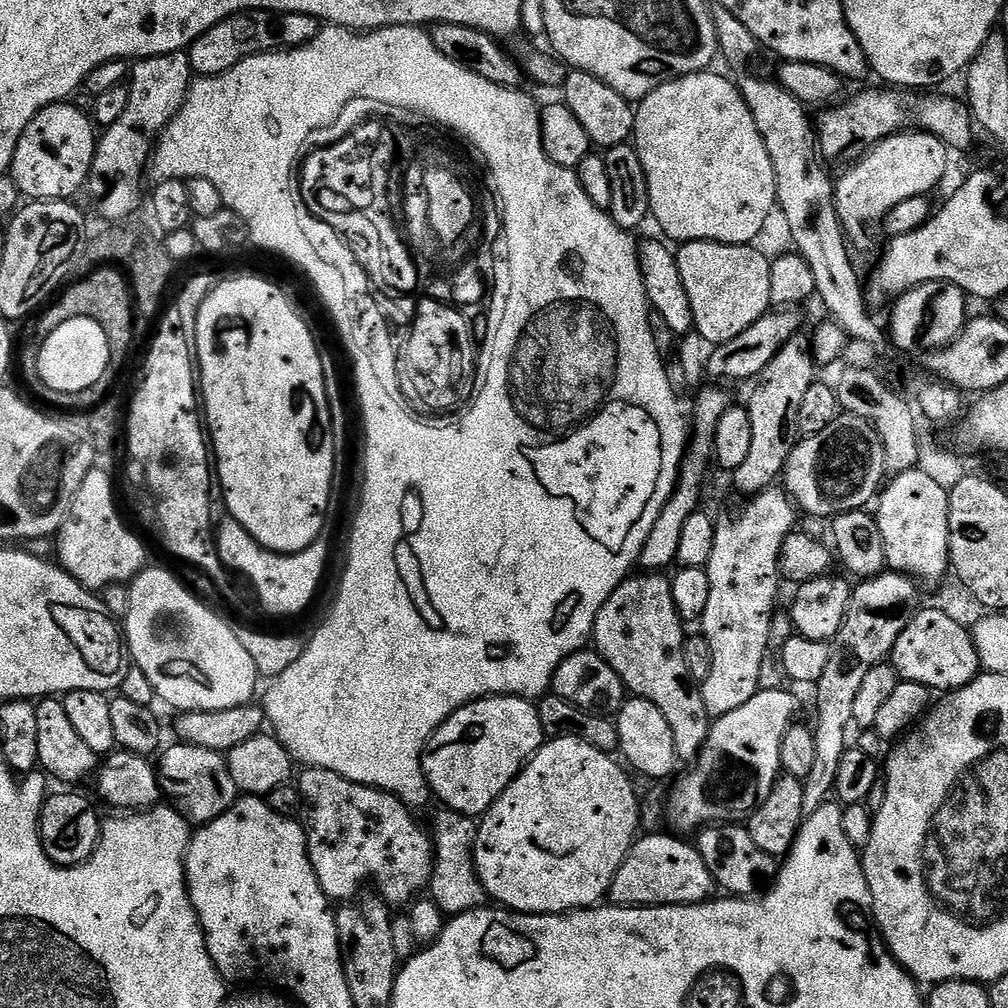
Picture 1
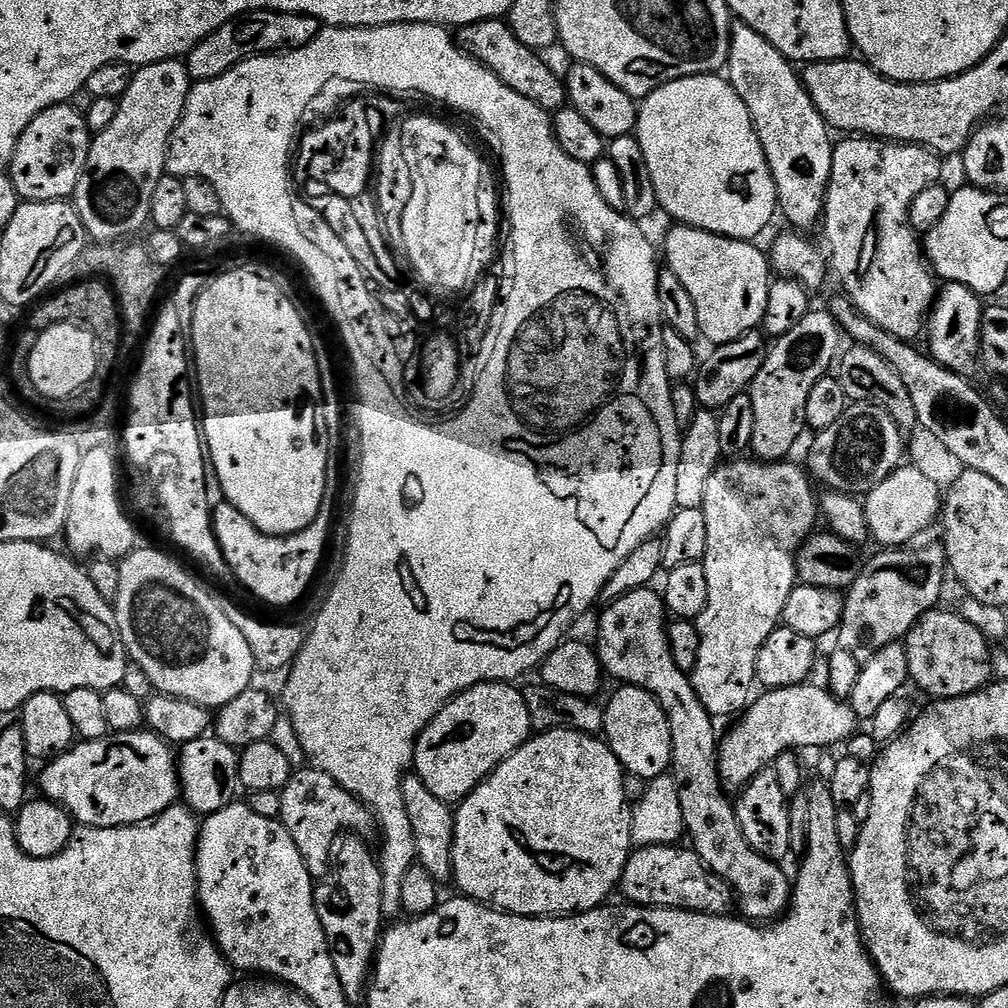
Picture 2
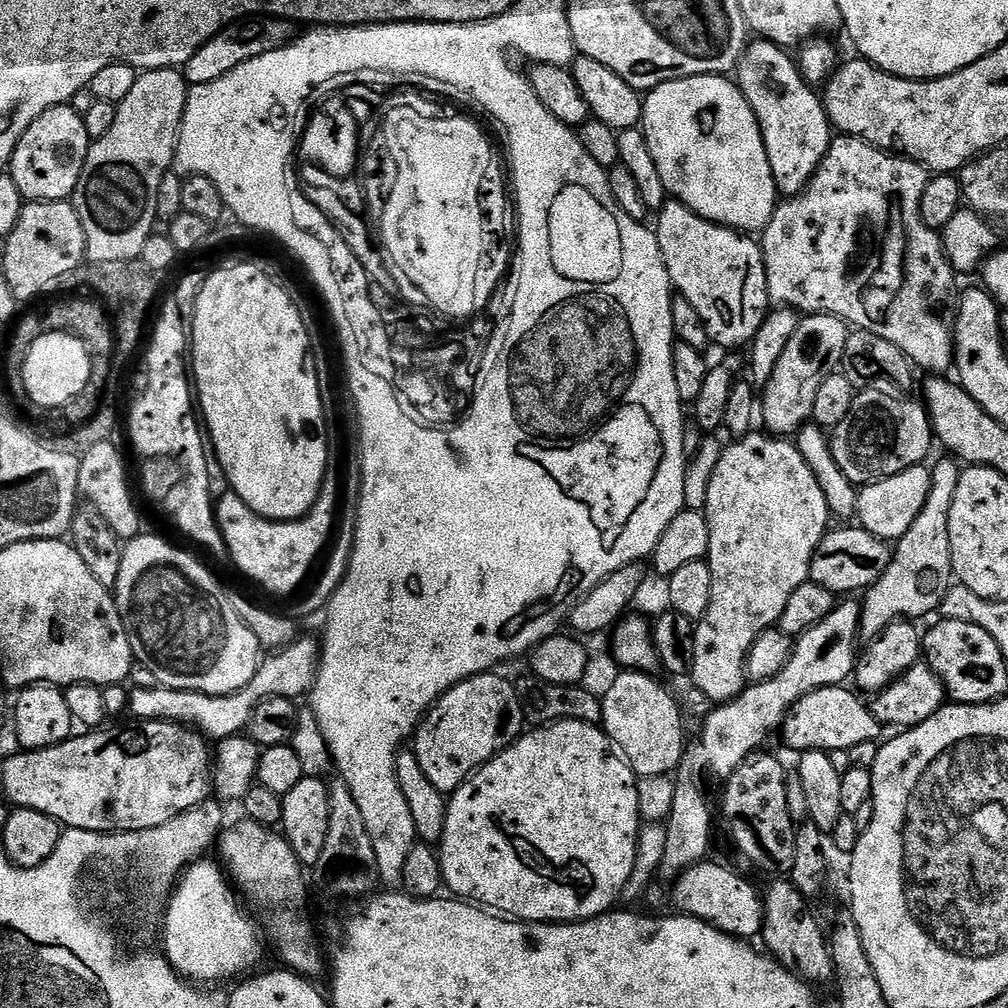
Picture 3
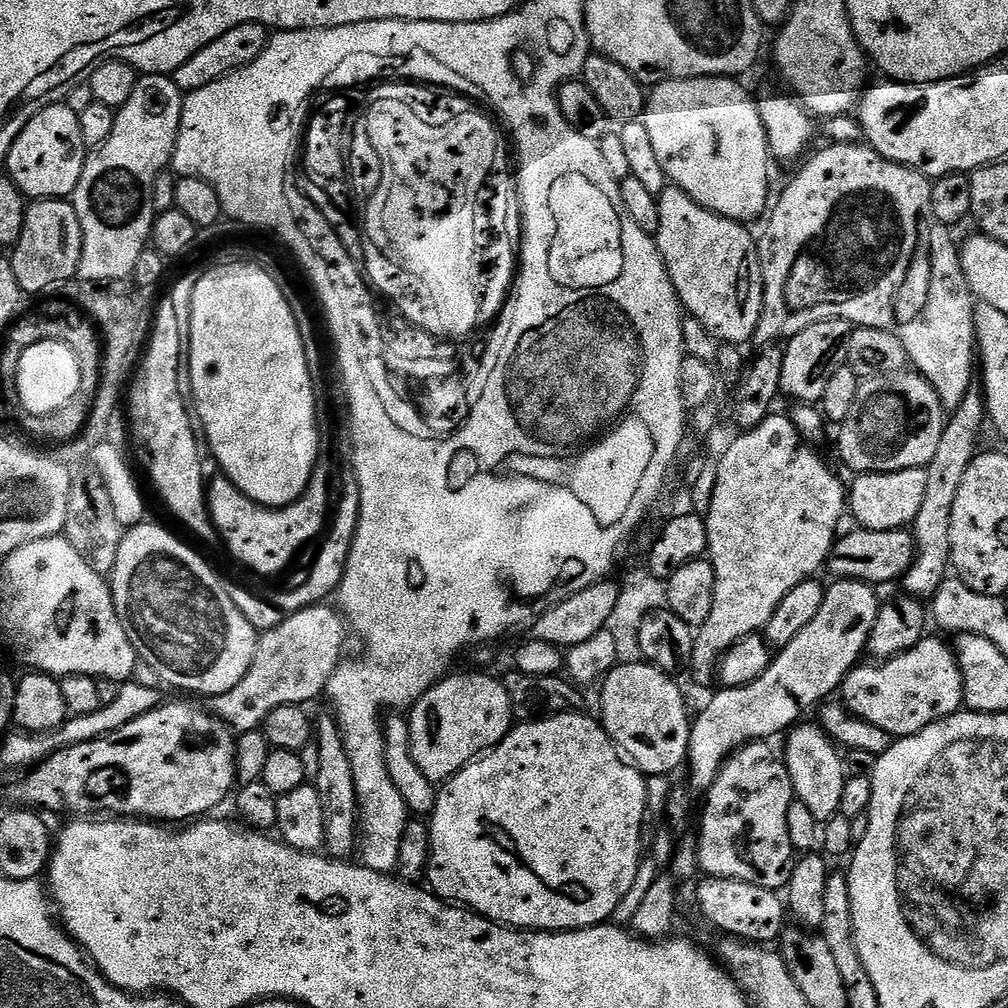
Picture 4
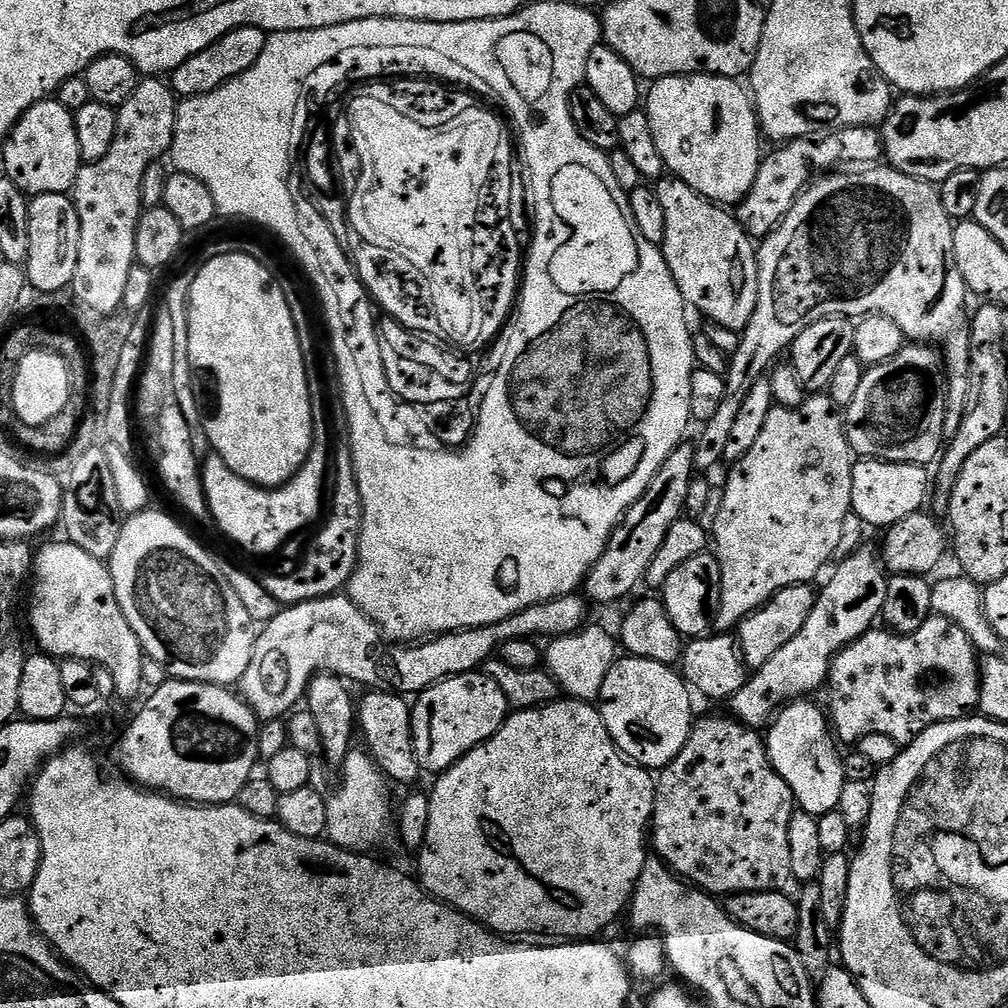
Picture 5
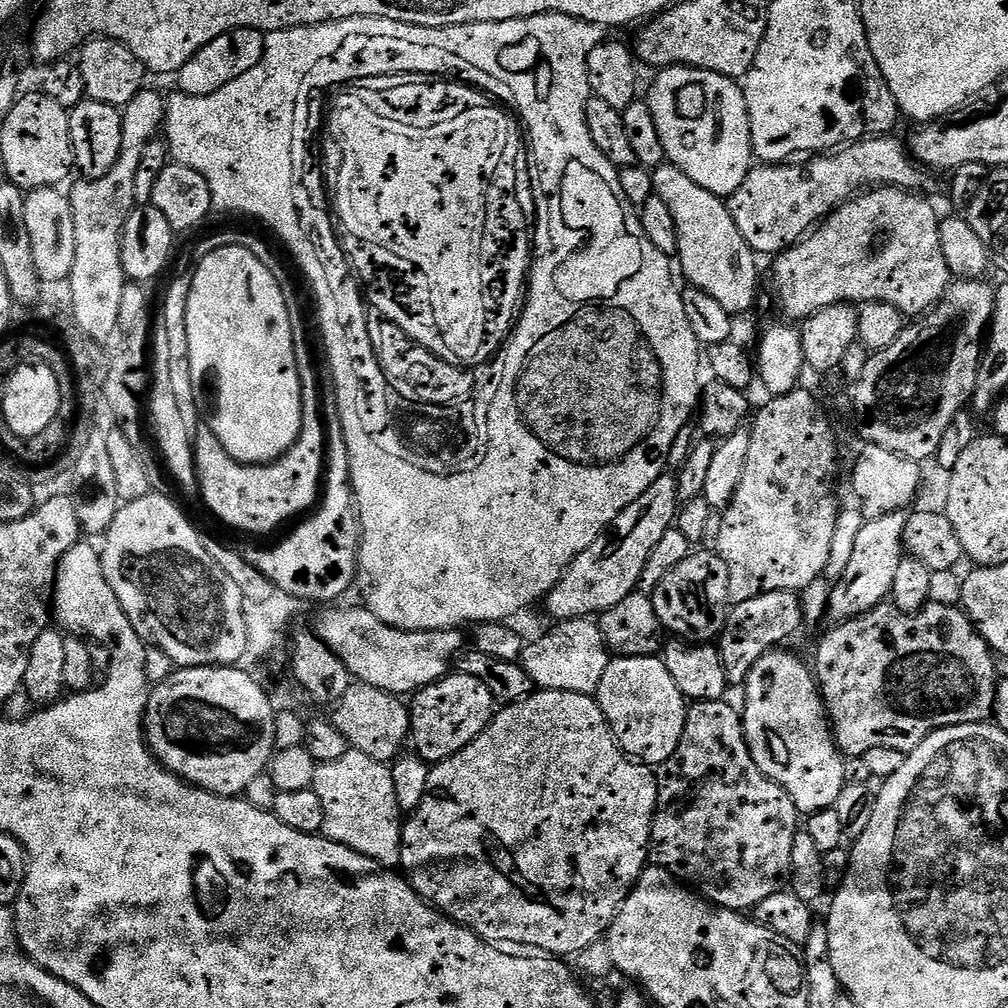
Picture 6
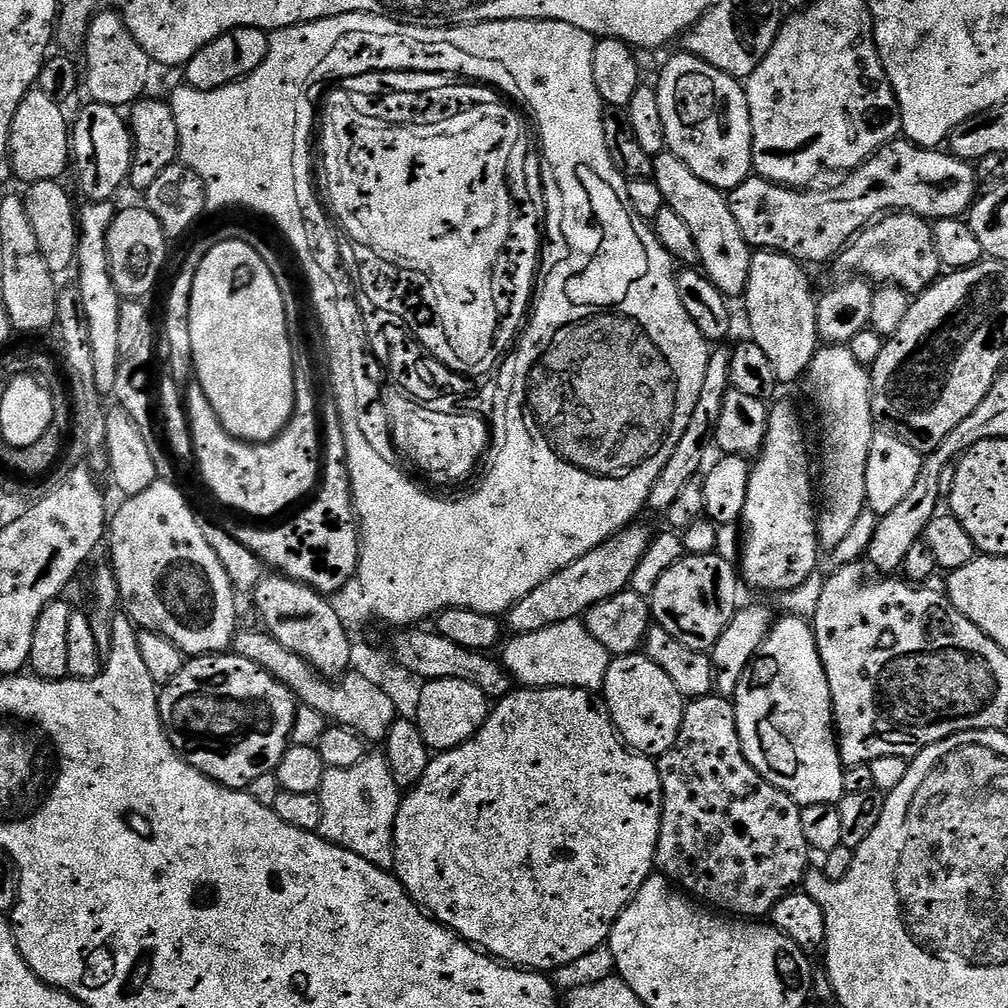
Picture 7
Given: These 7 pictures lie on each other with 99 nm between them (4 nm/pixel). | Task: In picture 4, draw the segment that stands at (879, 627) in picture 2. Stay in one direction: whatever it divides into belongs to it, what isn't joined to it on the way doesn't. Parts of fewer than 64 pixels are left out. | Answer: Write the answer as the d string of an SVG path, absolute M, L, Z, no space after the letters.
M973 382L962 406L947 417L944 433L938 441L938 451L934 453L934 458L930 458L926 468L926 494L910 525L910 531L916 538L916 557L902 578L903 591L907 595L932 598L946 579L952 558L950 522L954 514L954 498L958 498L958 486L962 486L962 478L966 478L966 470L970 470L970 462L978 454L976 443L980 440L984 424L986 428L984 390L979 383Z

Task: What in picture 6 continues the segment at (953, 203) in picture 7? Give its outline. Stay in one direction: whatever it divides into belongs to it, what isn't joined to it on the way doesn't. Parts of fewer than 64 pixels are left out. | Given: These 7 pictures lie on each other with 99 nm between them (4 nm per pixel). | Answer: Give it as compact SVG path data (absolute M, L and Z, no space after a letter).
M896 134L869 136L841 147L831 154L820 154L809 160L812 160L809 164L796 164L800 162L757 163L746 174L742 186L738 186L738 190L734 190L734 194L727 197L726 203L730 210L730 218L734 218L734 226L738 226L738 234L742 234L742 238L746 238L752 251L761 257L775 258L787 248L793 248L799 244L824 217L829 216L841 204L851 200L861 190L868 190L873 186L924 190L920 188L928 184L929 173L913 160L909 145L905 141L903 144Z

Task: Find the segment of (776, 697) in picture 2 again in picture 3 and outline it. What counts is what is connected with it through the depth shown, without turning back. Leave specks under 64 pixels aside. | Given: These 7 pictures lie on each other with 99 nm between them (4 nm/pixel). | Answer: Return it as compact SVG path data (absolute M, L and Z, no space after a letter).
M848 686L823 688L806 694L806 698L794 705L784 718L782 733L784 732L785 742L796 754L811 751L844 754L849 748L859 746L862 742L879 741L882 725L871 707L859 699L863 700Z

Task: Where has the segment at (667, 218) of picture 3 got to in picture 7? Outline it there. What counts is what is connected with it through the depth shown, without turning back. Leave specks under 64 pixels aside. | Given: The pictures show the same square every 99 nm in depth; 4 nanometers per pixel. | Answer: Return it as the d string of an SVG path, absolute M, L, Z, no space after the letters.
M667 150L652 157L650 179L656 183L658 190L662 190L665 205L676 211L690 229L694 246L698 248L699 267L704 275L725 297L743 297L750 276L753 249L746 238L742 238L742 230L738 230L734 214L730 214L727 195L721 189L710 186L710 182L702 182L702 178L698 178L698 174L682 162L682 158Z

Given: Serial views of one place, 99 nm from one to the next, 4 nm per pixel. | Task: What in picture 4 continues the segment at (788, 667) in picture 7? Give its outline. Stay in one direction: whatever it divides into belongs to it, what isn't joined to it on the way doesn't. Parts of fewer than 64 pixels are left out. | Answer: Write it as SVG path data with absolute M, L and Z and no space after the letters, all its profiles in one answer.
M801 723L787 733L788 745L782 748L782 759L792 779L795 799L807 806L817 822L827 822L839 813L846 769L841 753L836 753L837 745L828 739L828 733L815 723L808 723Z

